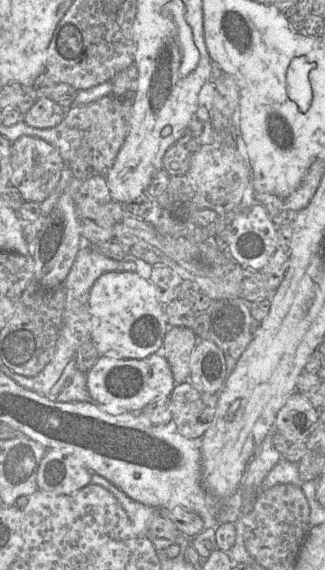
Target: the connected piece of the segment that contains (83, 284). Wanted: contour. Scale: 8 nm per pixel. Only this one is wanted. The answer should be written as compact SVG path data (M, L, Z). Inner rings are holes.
M82 246L63 283L66 296L88 304L89 294L94 282L108 271L136 271L132 260L115 260L109 258L90 246Z

